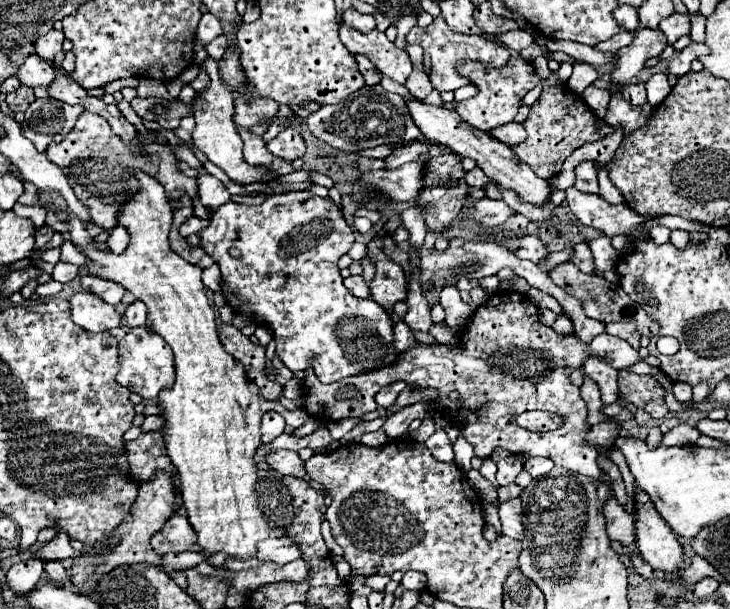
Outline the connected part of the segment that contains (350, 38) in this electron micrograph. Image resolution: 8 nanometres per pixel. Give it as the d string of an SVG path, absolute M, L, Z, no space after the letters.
M341 26L339 34L341 34L341 42L351 54L367 56L375 64L375 68L379 68L391 80L403 84L411 74L411 60L407 52L395 48L395 44L387 40L385 32L371 30L363 34L355 28Z

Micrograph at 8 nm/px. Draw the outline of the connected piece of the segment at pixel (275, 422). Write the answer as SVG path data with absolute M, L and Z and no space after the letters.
M275 411L266 412L261 420L261 441L263 444L272 442L284 432L286 422L283 416Z

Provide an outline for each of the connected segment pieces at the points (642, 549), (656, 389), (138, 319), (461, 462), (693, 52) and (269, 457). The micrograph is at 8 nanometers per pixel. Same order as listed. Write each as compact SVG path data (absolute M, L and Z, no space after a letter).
M635 488L637 500L637 516L635 516L635 536L637 536L637 550L641 558L653 568L665 574L677 574L685 568L685 554L683 546L679 544L673 530L657 516L657 510L641 492Z
M621 370L619 396L621 400L643 408L652 418L661 419L669 413L664 390L653 376L641 376L641 374L631 374L627 370Z
M135 300L133 304L127 306L125 310L125 320L127 320L127 326L135 328L135 326L141 326L145 324L145 318L147 318L147 308L141 300Z
M459 434L459 438L453 444L453 448L455 448L455 464L463 472L469 472L471 470L471 458L473 458L473 446L469 446L469 442L463 440L463 436Z
M691 42L687 48L683 48L675 58L669 60L669 68L667 74L675 74L675 76L683 76L691 70L691 62L699 56L703 56L705 52L709 52L709 48L705 44L695 44Z
M291 450L269 452L269 454L265 454L265 462L281 474L289 474L289 476L295 476L295 478L305 478L305 466L301 464L301 458L299 458L297 452L291 452Z

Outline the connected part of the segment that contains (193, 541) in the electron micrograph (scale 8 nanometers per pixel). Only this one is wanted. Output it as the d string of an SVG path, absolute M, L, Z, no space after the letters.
M173 514L161 532L151 538L151 546L157 554L167 552L197 552L197 536L183 514Z

